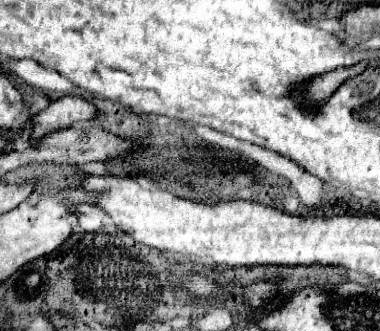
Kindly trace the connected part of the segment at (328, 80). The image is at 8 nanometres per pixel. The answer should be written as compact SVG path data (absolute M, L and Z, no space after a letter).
M364 62L352 66L352 68L342 68L342 70L336 70L336 72L328 72L328 74L322 74L322 76L316 76L314 80L310 80L304 90L302 90L302 96L306 96L308 102L314 102L314 104L320 104L326 100L326 96L330 96L338 84L342 84L346 78L352 78L356 74L360 74L364 70Z

